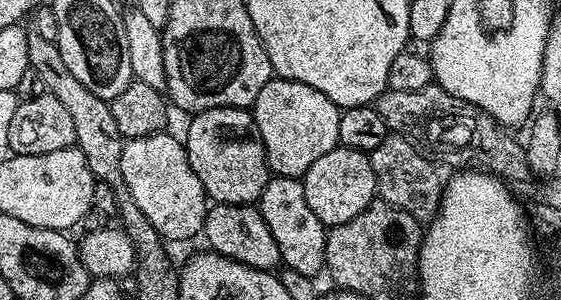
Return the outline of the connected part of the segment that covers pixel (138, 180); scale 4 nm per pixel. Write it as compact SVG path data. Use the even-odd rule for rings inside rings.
M170 132L125 139L120 156L120 172L124 176L124 184L128 184L128 192L132 192L132 200L136 200L136 208L140 208L144 216L148 216L152 228L156 228L156 232L161 234L163 239L171 243L182 242L201 231L208 209L206 189L200 184L196 172L192 172L192 164L188 164L185 145L179 139L177 142Z

